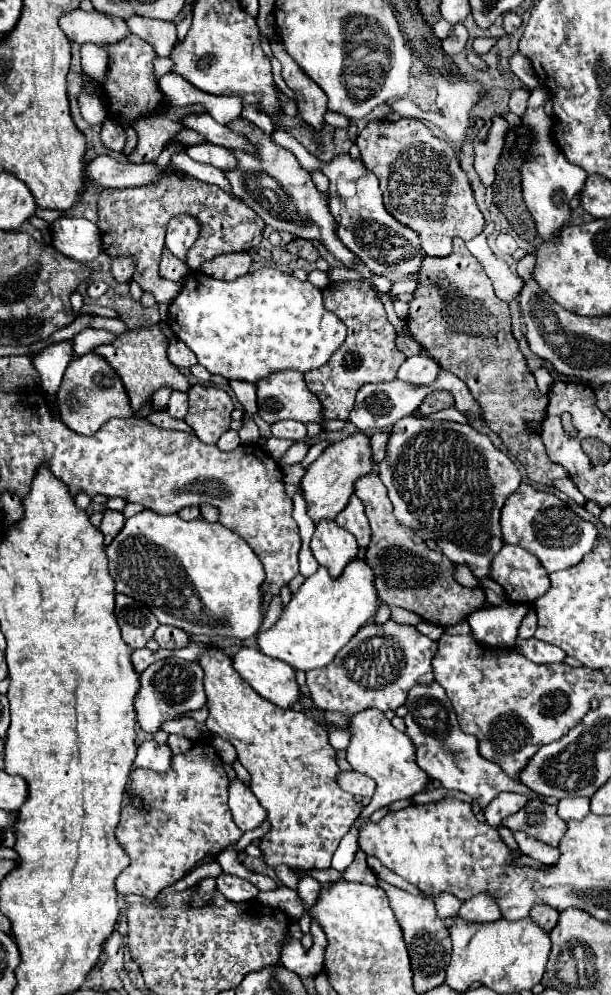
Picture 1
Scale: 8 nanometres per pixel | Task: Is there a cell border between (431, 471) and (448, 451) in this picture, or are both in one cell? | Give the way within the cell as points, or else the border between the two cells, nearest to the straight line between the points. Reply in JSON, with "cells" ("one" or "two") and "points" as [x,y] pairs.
{"cells":"one","points":[[440,463]]}

